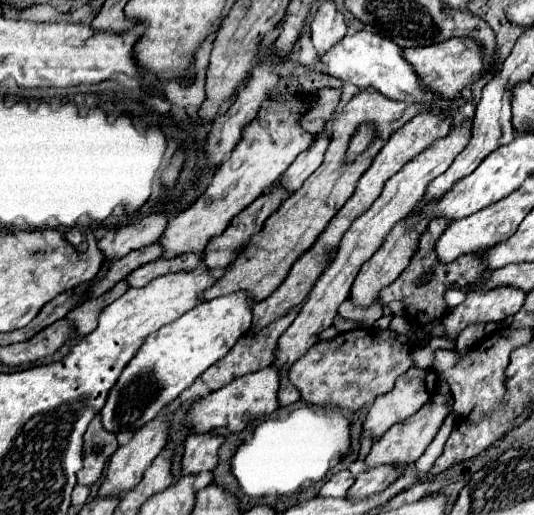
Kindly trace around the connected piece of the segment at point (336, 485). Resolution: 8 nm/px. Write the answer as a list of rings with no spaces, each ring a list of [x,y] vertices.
[[[340,470],[320,488],[320,496],[332,496],[332,498],[344,496],[344,494],[328,494],[328,492],[346,492],[352,484],[354,484],[354,476],[348,470]]]

